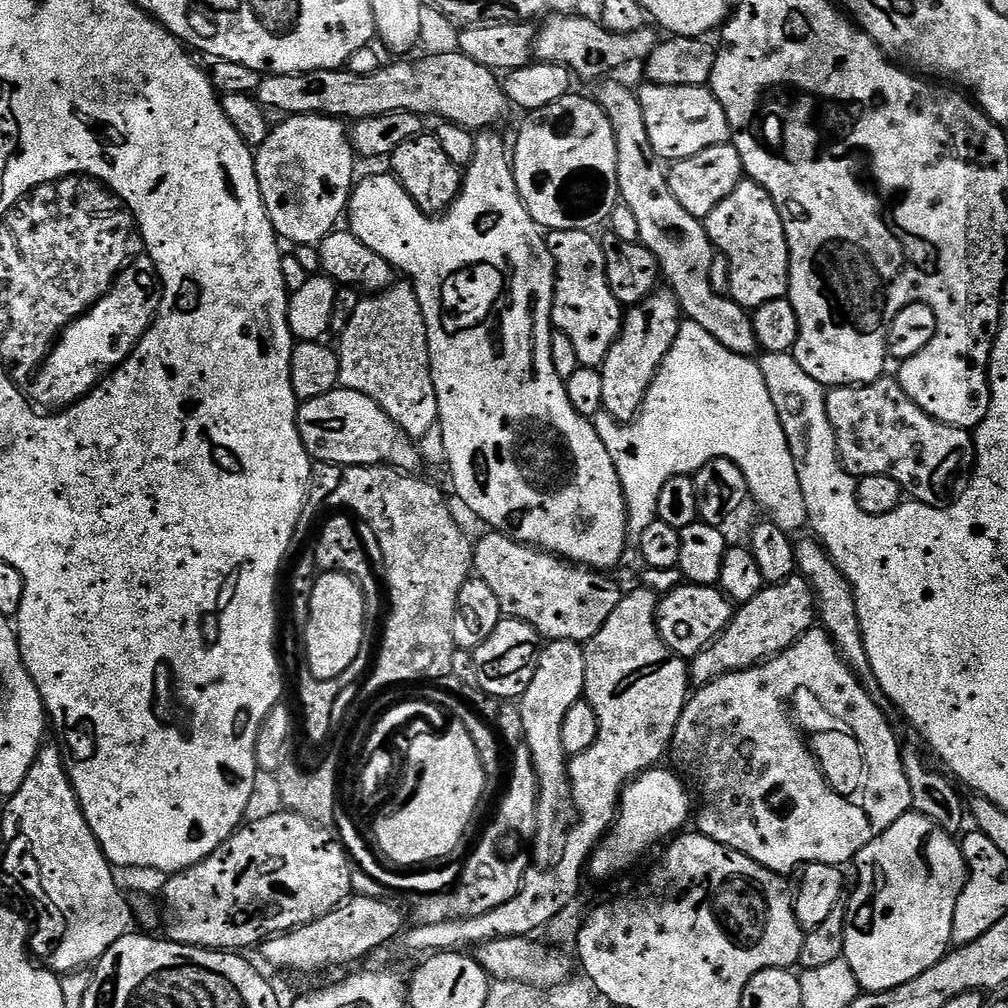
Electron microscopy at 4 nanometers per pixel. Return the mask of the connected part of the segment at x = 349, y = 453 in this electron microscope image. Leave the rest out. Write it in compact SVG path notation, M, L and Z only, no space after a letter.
M337 387L322 398L310 398L299 405L296 428L313 461L325 460L341 466L379 464L415 473L421 467L419 447L405 436L393 420L370 398L349 388Z

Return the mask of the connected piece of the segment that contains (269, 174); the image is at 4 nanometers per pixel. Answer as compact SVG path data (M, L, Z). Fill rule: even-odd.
M288 116L281 120L284 121L269 131L266 142L254 152L264 205L277 237L292 240L293 245L319 245L339 225L336 223L345 215L354 187L352 171L357 161L350 132L341 121L330 116Z

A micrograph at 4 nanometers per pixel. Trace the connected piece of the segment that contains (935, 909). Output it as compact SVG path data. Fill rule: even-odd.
M910 810L857 854L854 867L857 868L856 889L853 892L851 889L844 913L844 959L865 993L885 992L918 978L918 974L930 970L930 966L948 955L954 906L958 906L958 898L968 880L968 861L953 833L942 830L920 812Z

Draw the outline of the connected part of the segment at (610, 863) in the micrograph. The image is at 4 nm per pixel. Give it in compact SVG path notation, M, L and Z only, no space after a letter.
M664 766L649 768L636 777L620 795L615 824L608 829L600 847L592 853L590 876L596 880L608 880L634 867L659 840L667 841L675 837L687 820L689 823L694 808L693 801L692 804L688 801L683 783L685 781L675 771L667 772Z

